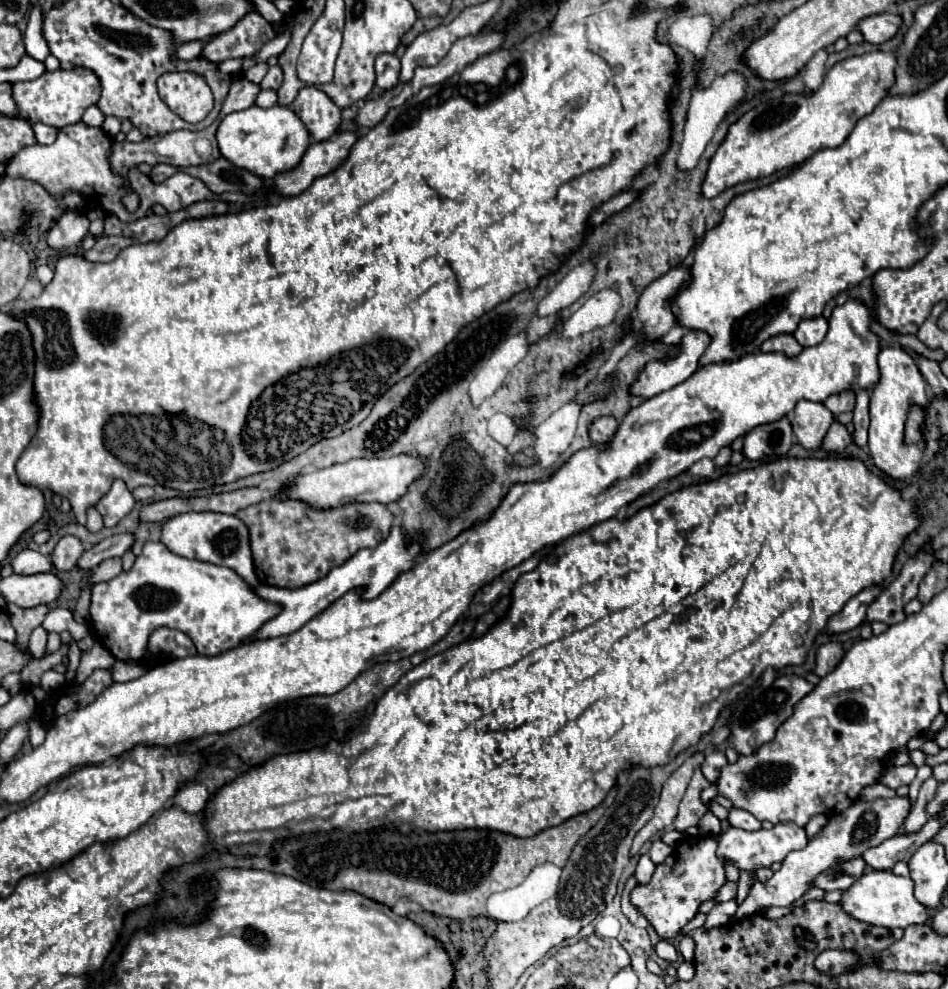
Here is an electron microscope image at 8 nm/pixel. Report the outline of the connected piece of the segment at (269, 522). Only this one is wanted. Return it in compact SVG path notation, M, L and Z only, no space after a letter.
M286 498L286 500L264 500L260 504L252 504L236 514L250 530L250 546L252 546L252 558L254 568L258 566L258 578L262 584L280 586L280 588L300 588L304 584L310 584L314 580L320 580L326 576L332 568L344 564L350 556L354 556L362 548L376 548L392 528L392 512L386 504L378 502L350 502L336 508L314 508L306 504L304 500Z

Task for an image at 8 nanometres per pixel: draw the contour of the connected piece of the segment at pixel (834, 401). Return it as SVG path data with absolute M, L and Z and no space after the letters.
M840 392L840 394L834 394L834 396L828 396L822 404L832 412L832 414L842 414L842 412L848 412L854 408L854 400L856 400L856 394L854 392Z

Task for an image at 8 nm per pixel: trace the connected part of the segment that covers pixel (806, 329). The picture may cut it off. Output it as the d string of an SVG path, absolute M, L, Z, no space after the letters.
M820 316L820 318L814 318L814 320L800 322L800 326L794 332L794 338L798 340L798 344L808 348L808 346L816 346L818 342L822 342L826 332L828 332L828 322Z

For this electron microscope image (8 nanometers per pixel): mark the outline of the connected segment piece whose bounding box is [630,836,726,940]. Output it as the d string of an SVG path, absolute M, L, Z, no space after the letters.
M694 836L686 838L674 846L672 854L656 866L648 884L636 884L630 892L630 904L636 906L640 916L648 920L648 924L658 932L660 938L672 940L682 928L694 920L700 910L700 904L712 900L718 890L726 884L724 876L724 860L716 854L718 838L716 836Z

